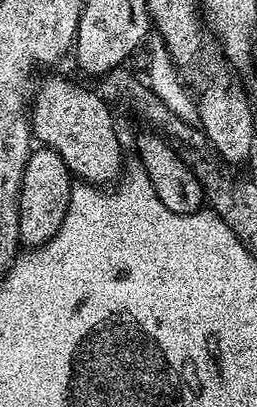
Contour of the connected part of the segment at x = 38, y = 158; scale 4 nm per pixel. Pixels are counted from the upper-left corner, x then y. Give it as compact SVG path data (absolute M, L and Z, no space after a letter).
M34 148L29 154L27 166L23 168L21 191L19 192L19 236L20 245L25 248L42 246L48 238L55 236L69 207L69 197L75 179L69 173L63 156L48 148Z

